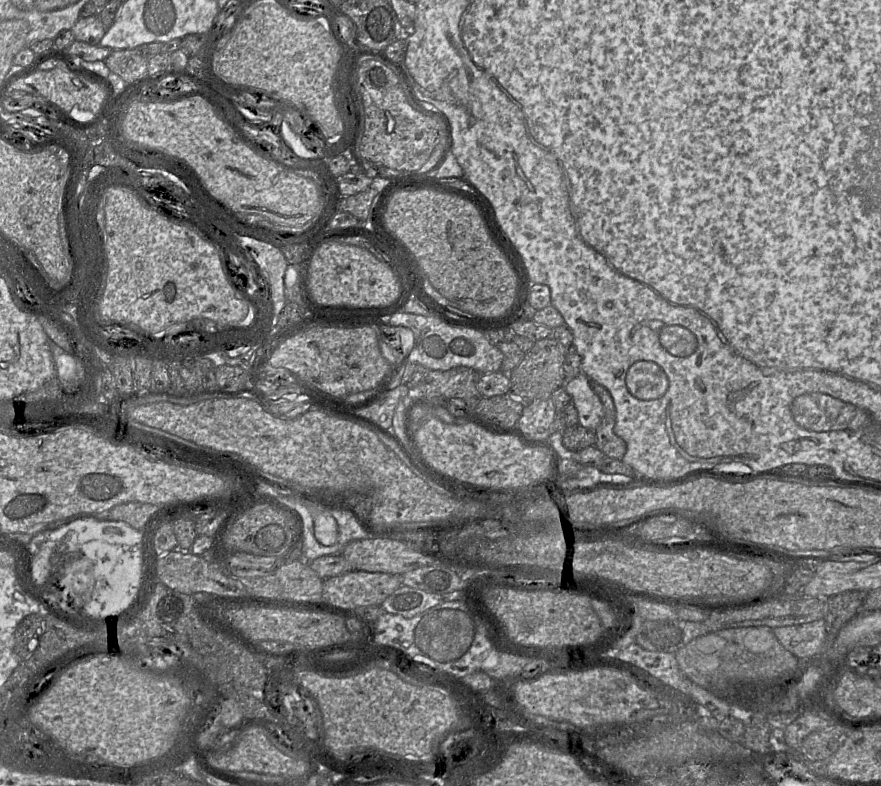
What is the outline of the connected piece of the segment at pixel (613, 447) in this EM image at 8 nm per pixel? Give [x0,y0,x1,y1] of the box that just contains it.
[591,381,626,459]

